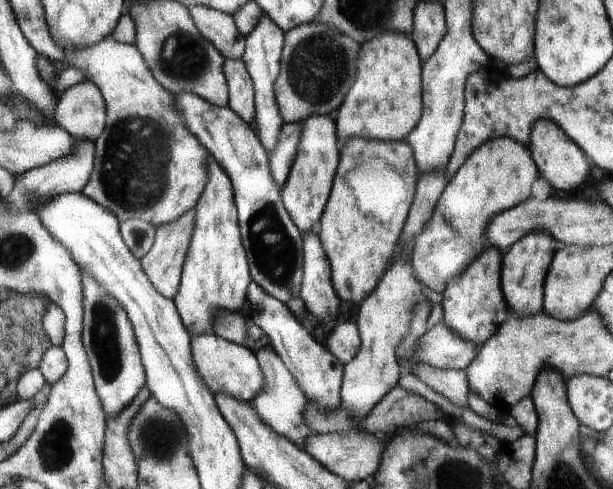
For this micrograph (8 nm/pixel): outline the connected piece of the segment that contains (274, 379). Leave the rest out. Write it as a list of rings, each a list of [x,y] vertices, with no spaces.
[[[265,346],[258,352],[257,360],[260,362],[265,388],[261,394],[258,394],[249,403],[256,410],[257,415],[275,433],[290,439],[299,449],[306,452],[305,445],[307,444],[307,440],[312,434],[316,434],[316,432],[313,432],[313,428],[310,428],[302,417],[302,412],[306,410],[306,406],[308,406],[310,401],[305,397],[300,386],[298,386],[293,373],[289,371],[289,368],[286,368],[285,361],[277,353],[267,349],[267,346]]]

